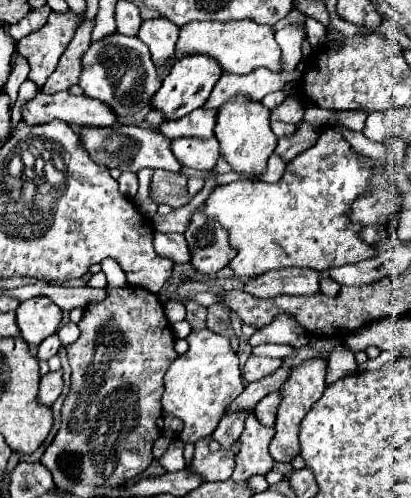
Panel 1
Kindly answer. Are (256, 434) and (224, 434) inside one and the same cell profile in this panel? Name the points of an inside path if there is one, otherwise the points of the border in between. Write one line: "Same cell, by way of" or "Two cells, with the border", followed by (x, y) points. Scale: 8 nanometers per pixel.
Two cells, with the border (237, 443), (237, 441), (240, 439), (240, 436), (242, 435), (244, 429), (244, 422), (246, 416), (249, 414), (249, 411)

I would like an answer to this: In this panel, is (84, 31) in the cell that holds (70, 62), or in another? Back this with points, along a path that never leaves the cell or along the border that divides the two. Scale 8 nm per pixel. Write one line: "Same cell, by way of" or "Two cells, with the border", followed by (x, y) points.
Same cell, by way of (75, 47)

